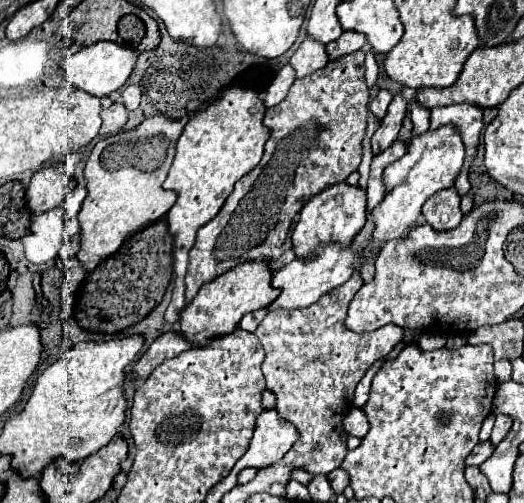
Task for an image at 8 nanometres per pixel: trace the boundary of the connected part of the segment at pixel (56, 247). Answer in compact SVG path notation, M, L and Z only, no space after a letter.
M63 207L45 211L31 219L29 235L23 237L25 255L31 263L41 265L59 257L59 251L65 243L65 219Z

